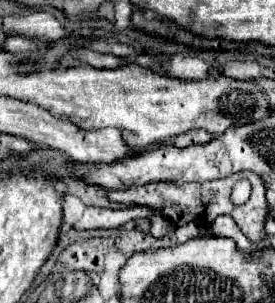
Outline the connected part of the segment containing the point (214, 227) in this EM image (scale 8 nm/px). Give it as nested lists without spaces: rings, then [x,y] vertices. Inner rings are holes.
[[[218,216],[218,218],[208,226],[208,230],[210,230],[210,234],[214,234],[214,236],[232,238],[240,250],[248,250],[248,252],[254,250],[254,246],[248,242],[248,238],[240,232],[240,228],[236,226],[236,222],[234,222],[230,216]]]

